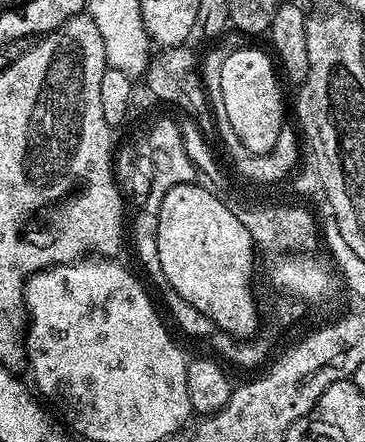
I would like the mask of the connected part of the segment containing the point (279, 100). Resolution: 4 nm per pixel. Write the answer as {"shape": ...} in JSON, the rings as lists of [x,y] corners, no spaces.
{"shape":[[[266,49],[231,50],[225,64],[217,72],[221,84],[222,117],[227,117],[226,125],[237,134],[241,144],[251,154],[269,152],[285,125],[283,118],[283,94],[279,91],[280,75],[276,63]]]}

